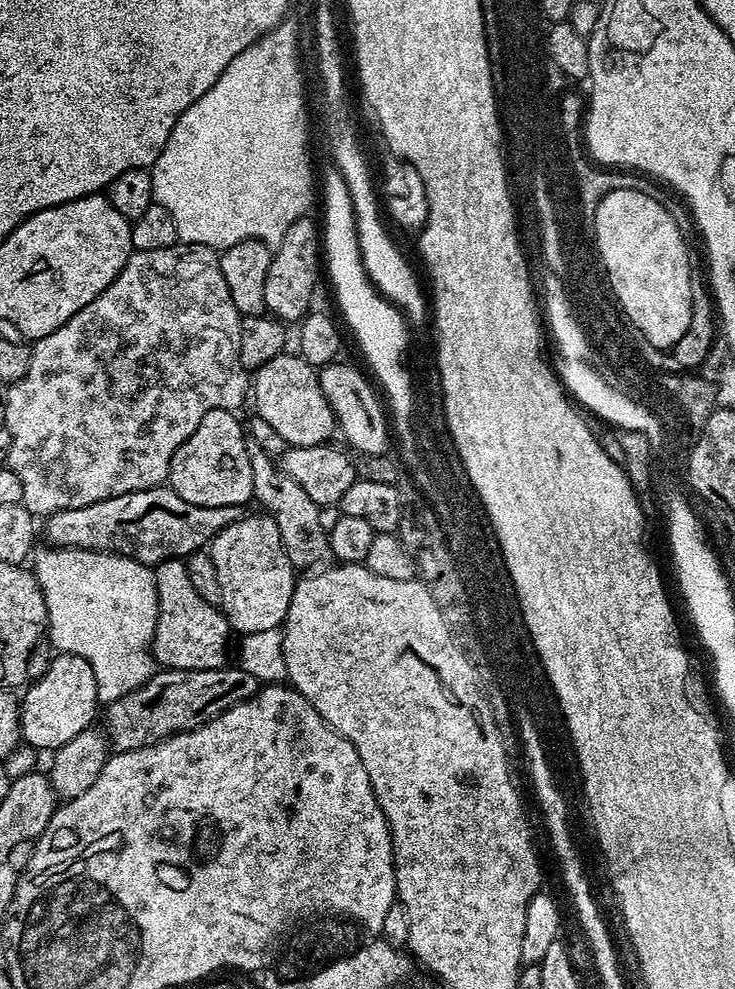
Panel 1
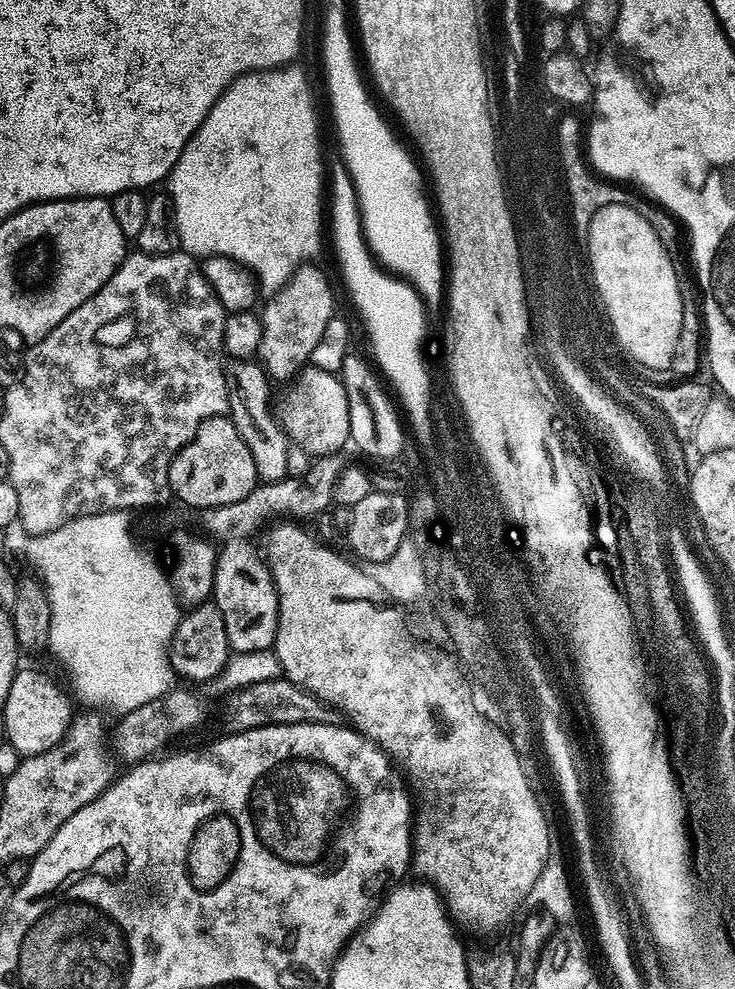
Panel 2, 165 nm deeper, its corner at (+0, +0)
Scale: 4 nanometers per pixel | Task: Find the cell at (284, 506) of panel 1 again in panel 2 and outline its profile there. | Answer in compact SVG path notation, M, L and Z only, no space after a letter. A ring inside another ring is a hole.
M229 359L224 373L228 383L227 415L232 417L238 434L242 434L242 442L246 442L246 450L250 450L250 458L254 458L257 481L268 484L288 478L286 456L290 439L281 427L281 421L275 415L272 417L272 412L268 409L270 377L265 372L263 364L255 359Z

